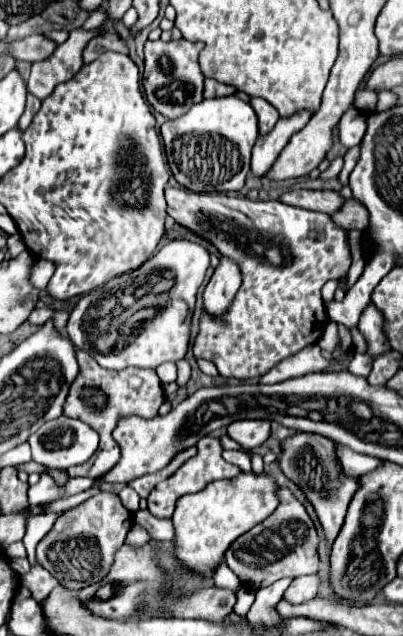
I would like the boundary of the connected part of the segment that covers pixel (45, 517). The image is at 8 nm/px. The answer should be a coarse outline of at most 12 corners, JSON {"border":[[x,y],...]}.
{"border":[[62,512],[30,516],[24,546],[30,564],[36,544],[48,534]]}

